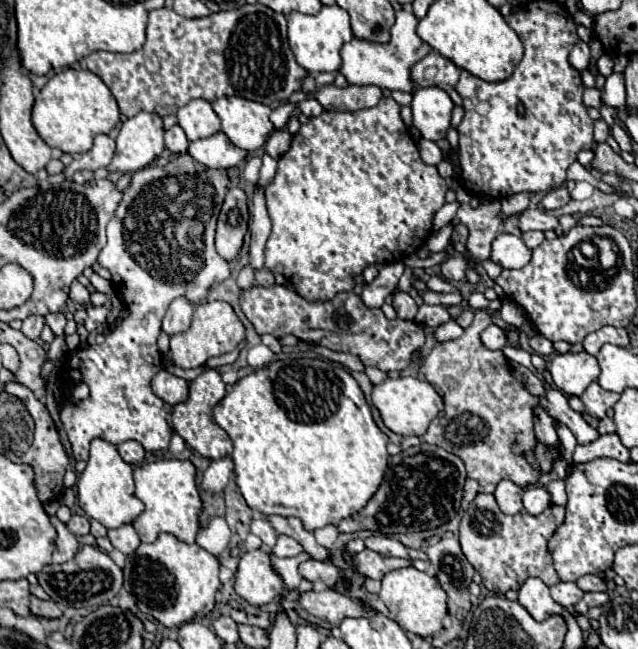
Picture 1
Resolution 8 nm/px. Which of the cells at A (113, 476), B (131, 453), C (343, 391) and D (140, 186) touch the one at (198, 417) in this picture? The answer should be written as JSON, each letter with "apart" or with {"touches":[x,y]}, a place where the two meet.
{"A":"apart","B":"apart","C":{"touches":[220,426]},"D":{"touches":[169,421]}}

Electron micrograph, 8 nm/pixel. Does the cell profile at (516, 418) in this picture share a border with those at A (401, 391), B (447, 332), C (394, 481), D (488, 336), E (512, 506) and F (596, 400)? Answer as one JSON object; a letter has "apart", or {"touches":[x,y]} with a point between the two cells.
{"A":{"touches":[440,398]},"B":{"touches":[451,338]},"C":{"touches":[450,452]},"D":{"touches":[483,344]},"E":{"touches":[508,480]},"F":"apart"}

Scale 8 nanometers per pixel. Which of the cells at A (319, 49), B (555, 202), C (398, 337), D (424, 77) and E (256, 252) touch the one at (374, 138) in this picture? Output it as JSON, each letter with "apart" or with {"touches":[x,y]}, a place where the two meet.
{"A":"apart","B":"apart","C":{"touches":[320,301]},"D":"apart","E":{"touches":[271,227]}}

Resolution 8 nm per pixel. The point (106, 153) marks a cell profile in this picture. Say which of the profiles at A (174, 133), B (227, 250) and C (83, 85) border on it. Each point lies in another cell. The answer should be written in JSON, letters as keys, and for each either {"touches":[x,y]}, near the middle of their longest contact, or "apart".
{"A":"apart","B":"apart","C":{"touches":[92,144]}}

